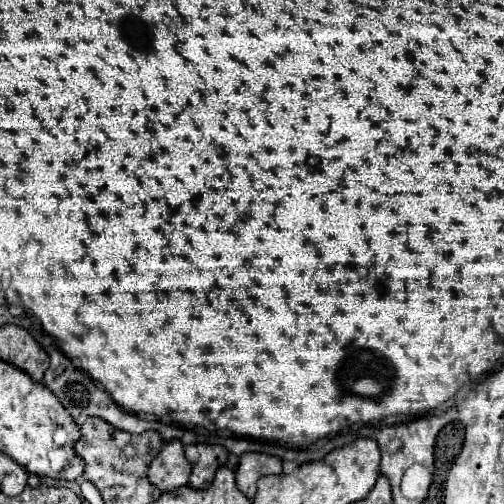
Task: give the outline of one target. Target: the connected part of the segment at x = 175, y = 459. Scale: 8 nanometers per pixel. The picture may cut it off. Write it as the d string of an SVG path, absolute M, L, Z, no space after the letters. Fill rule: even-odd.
M180 441L164 443L158 457L150 463L148 479L160 491L174 491L188 485L192 467L184 457L184 445Z

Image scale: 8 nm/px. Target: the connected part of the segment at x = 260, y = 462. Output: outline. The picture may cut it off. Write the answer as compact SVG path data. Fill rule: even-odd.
M244 453L236 465L236 485L246 497L254 497L256 481L264 475L282 473L282 461L264 453Z

